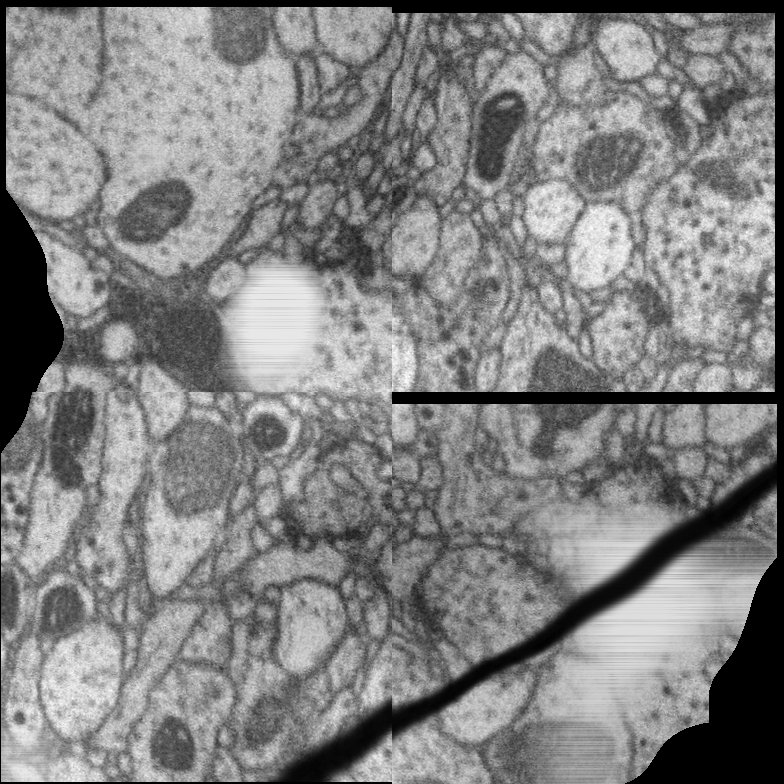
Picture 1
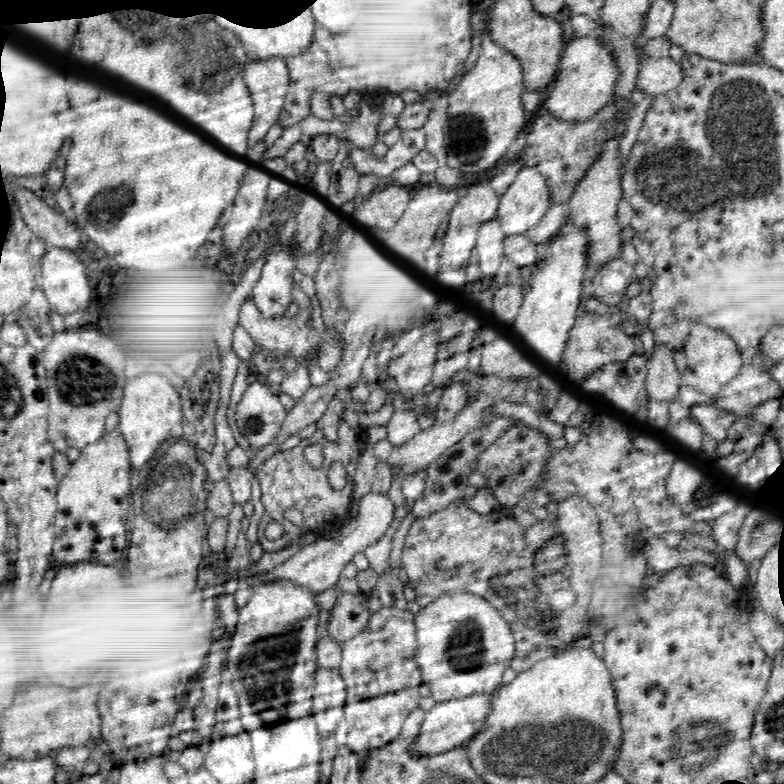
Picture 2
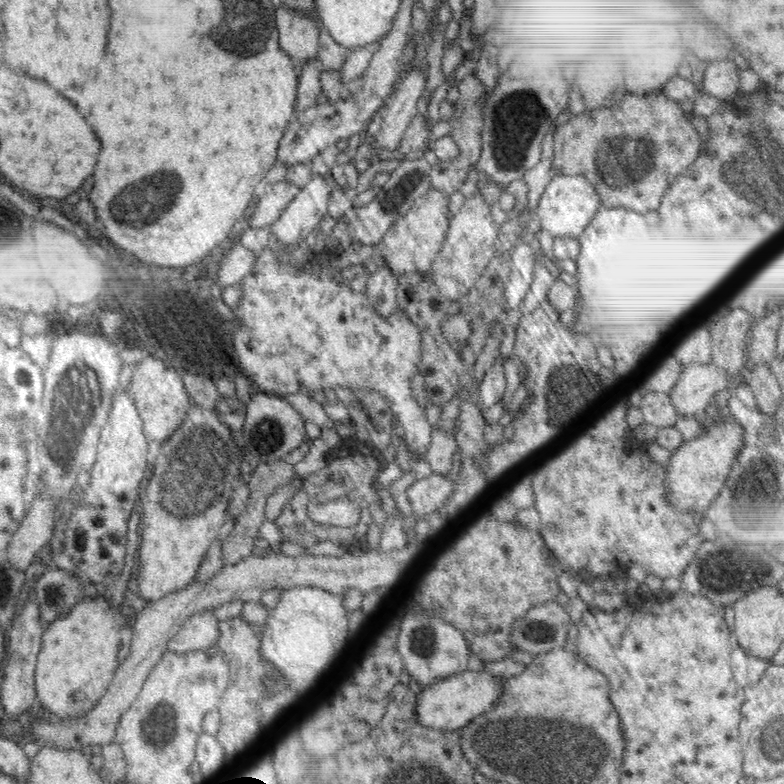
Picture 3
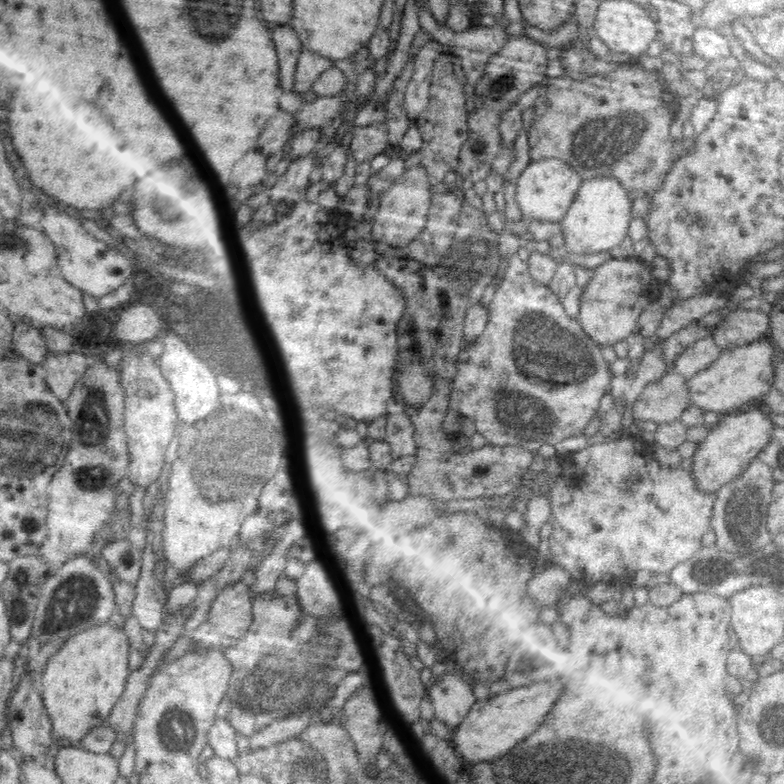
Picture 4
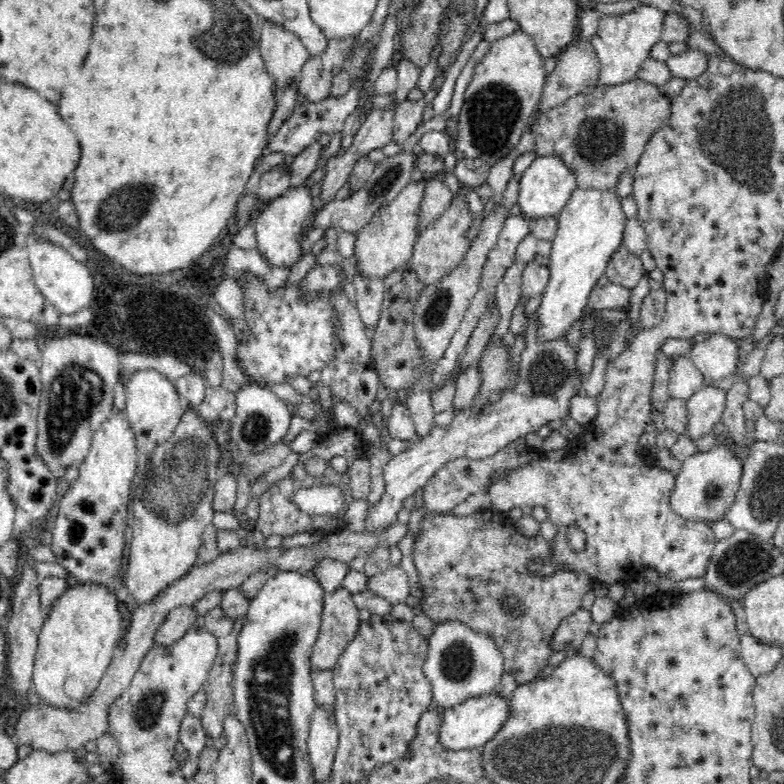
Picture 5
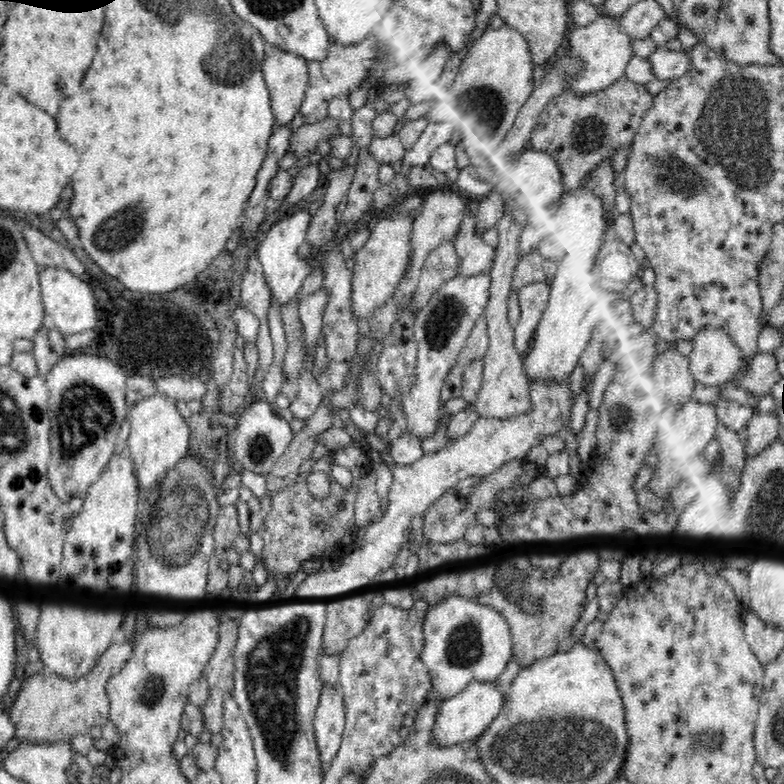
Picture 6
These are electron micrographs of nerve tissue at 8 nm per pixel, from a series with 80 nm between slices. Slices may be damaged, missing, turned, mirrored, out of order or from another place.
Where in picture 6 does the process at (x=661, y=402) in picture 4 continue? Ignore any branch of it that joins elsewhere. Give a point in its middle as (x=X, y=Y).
(x=672, y=371)

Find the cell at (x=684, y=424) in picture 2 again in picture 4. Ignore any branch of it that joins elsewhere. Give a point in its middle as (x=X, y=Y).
(x=745, y=374)

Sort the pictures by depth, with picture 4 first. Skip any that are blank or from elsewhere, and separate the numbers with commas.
4, 1, 3, 5, 6, 2

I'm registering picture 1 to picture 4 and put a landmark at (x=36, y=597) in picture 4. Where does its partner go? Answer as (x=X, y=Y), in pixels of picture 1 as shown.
(x=26, y=602)

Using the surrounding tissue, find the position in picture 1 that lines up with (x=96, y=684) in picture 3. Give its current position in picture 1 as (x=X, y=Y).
(x=103, y=694)

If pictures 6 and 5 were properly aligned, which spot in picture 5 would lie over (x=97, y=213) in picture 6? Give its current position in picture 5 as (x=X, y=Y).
(x=90, y=197)

